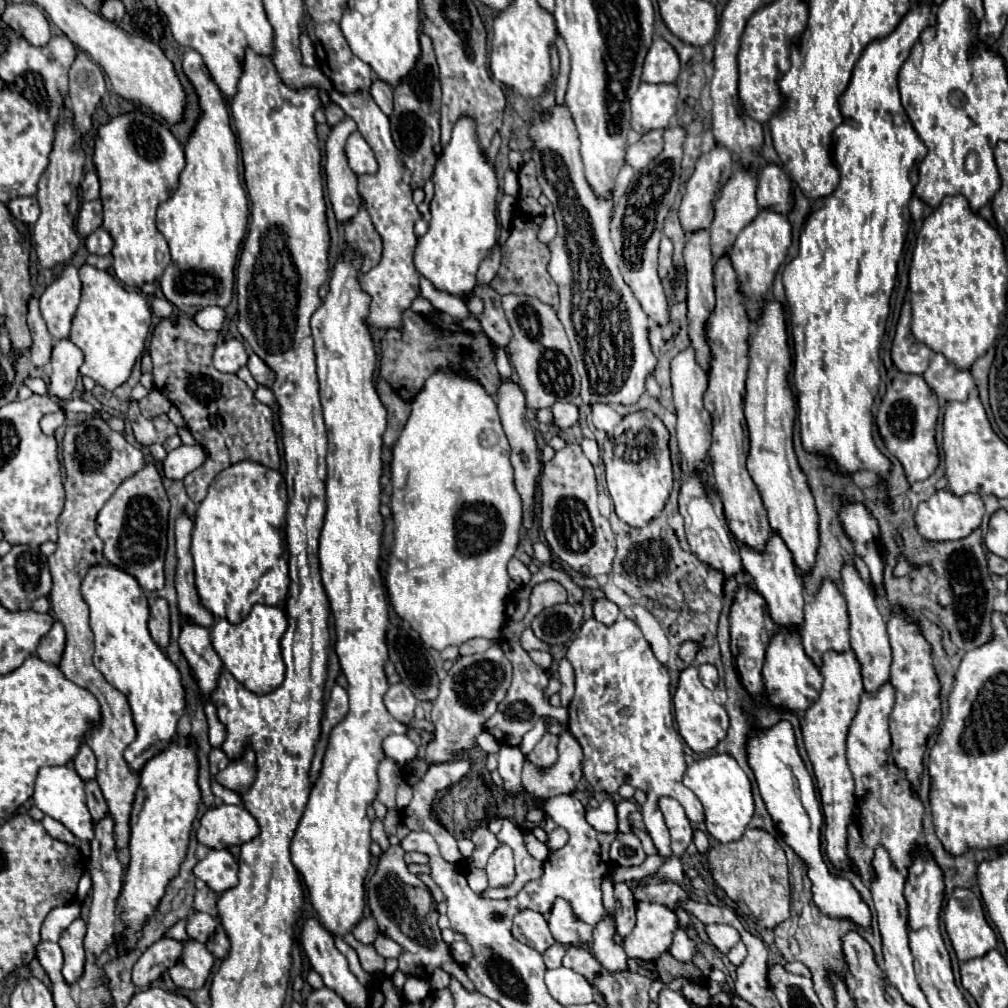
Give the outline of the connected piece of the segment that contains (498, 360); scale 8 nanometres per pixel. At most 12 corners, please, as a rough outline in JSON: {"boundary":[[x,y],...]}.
{"boundary":[[495,346],[495,364],[503,378],[511,378],[513,370],[505,348]]}

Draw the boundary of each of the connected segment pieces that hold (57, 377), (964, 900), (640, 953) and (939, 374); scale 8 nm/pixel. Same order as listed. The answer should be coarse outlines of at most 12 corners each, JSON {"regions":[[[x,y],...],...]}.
{"regions":[[[71,340],[51,356],[49,396],[71,400],[83,354]],[[967,888],[947,900],[945,930],[959,962],[997,946],[981,900]],[[637,902],[623,940],[629,958],[655,962],[677,930],[675,912]],[[935,354],[923,378],[945,402],[967,400],[975,386],[967,370],[957,372]]]}

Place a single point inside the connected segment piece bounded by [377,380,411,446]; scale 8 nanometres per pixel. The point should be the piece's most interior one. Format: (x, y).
(398, 410)

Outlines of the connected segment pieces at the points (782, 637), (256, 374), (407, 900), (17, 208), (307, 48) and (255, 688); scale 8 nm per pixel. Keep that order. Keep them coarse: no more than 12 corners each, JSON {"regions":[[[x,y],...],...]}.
{"regions":[[[781,626],[765,652],[769,700],[805,710],[823,676],[797,628]],[[249,356],[249,372],[257,384],[271,388],[275,372],[257,356]],[[401,846],[367,884],[379,930],[403,948],[399,970],[437,968],[475,992],[437,926],[431,892]],[[15,198],[7,208],[17,220],[35,224],[39,202],[35,198]],[[301,34],[301,62],[315,66],[315,48],[307,34]],[[257,604],[241,624],[217,620],[211,644],[253,694],[281,686],[287,616]]]}

